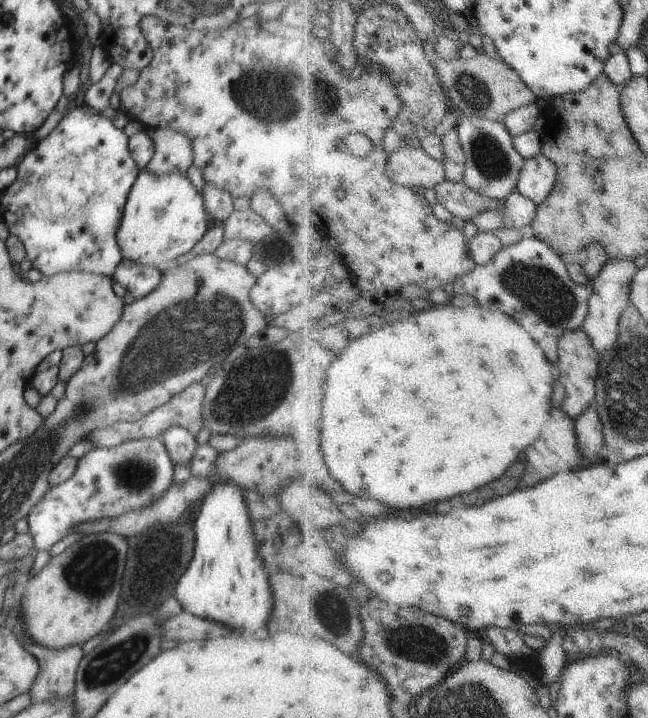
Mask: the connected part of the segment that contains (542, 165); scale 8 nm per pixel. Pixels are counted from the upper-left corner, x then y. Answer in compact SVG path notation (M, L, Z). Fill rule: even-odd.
M542 153L536 158L530 158L521 172L518 191L543 204L556 188L560 173L558 164L552 162L548 155Z

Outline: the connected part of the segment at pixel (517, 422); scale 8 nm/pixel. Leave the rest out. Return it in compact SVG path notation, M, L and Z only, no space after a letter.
M450 303L444 305L430 305L432 310L422 310L414 315L388 324L380 330L363 336L356 340L328 370L328 390L324 396L324 430L322 430L322 450L326 454L326 462L330 462L330 470L334 478L338 478L346 490L358 496L374 498L380 502L386 502L390 508L412 508L412 510L424 510L428 506L436 506L442 500L450 500L454 496L460 496L464 492L472 492L480 486L484 486L488 480L498 480L516 458L523 458L530 446L538 442L538 438L545 433L546 418L554 418L552 414L552 394L556 384L556 372L561 377L561 367L554 360L546 356L544 346L534 340L534 336L518 322L512 314L506 312L494 312L488 307L476 303L468 308L454 308Z

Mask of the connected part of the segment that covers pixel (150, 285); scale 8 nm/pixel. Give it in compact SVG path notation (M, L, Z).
M121 263L115 268L112 278L130 292L135 299L145 297L158 288L163 273L156 266L136 265L127 268Z

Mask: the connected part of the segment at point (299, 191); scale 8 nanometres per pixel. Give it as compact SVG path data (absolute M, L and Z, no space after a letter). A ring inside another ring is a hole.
M142 18L140 30L153 50L153 57L150 64L139 72L137 82L131 86L126 86L120 92L120 108L126 112L131 120L138 121L148 131L156 128L172 128L176 132L186 134L192 142L193 164L202 172L205 182L220 188L220 190L230 192L232 198L240 198L240 196L251 198L260 190L270 190L272 196L279 204L282 204L280 206L281 212L282 210L316 212L320 218L324 218L326 222L320 224L320 242L316 245L324 248L346 265L364 297L369 297L376 302L386 302L390 296L399 296L406 286L412 286L412 284L417 284L429 292L434 292L436 288L444 288L450 282L454 283L458 278L470 274L478 264L469 251L469 241L464 237L464 231L456 228L454 224L442 222L434 212L434 204L430 204L428 198L424 198L424 195L420 194L417 188L396 184L387 173L392 155L388 154L384 148L384 138L388 129L392 127L392 122L400 116L402 104L406 106L406 101L402 100L402 96L398 94L397 84L392 82L392 75L384 72L382 68L378 68L376 64L368 66L368 62L362 62L360 59L356 62L337 62L331 56L331 42L326 34L286 36L281 42L274 42L274 54L266 54L266 58L262 58L262 50L258 50L258 42L254 42L254 38L258 38L258 30L242 30L246 26L247 22L241 23L239 26L229 25L221 29L197 31L188 26L168 22L164 18ZM354 132L356 134L364 132L368 138L374 140L374 150L370 154L356 156L342 146L346 142L346 136L354 134Z

